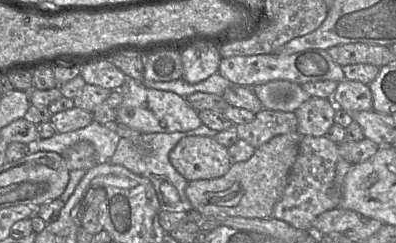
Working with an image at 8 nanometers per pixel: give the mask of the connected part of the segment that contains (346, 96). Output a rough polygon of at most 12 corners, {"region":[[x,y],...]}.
{"region":[[338,83],[332,101],[350,116],[373,109],[369,85]]}

